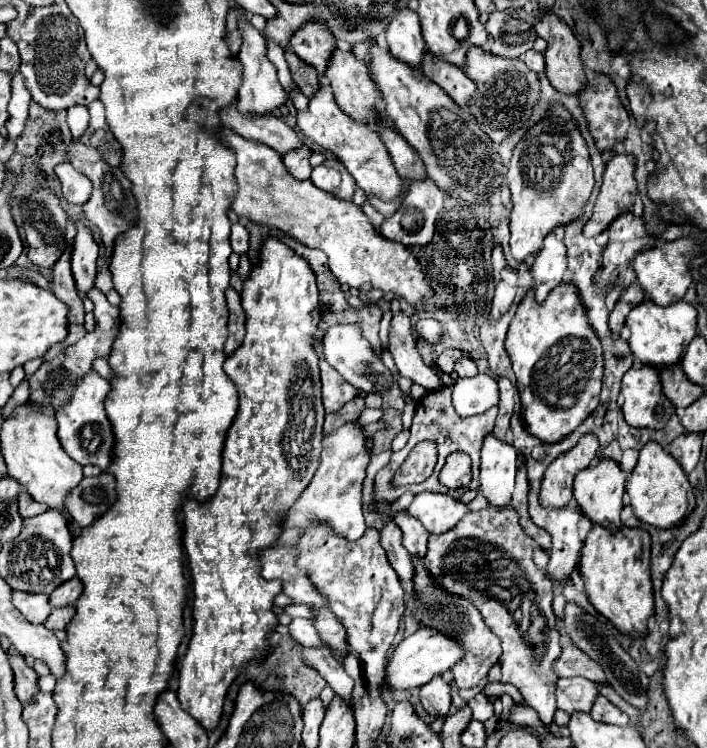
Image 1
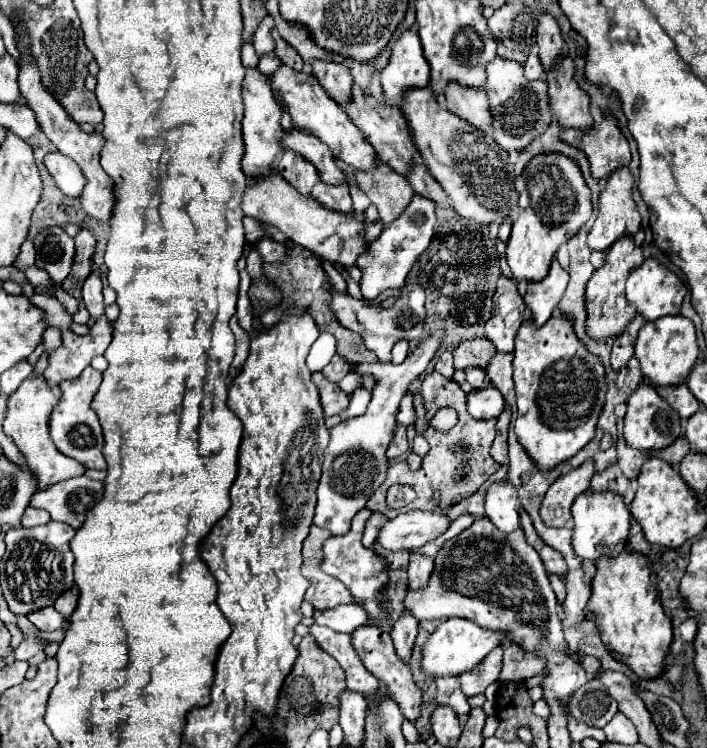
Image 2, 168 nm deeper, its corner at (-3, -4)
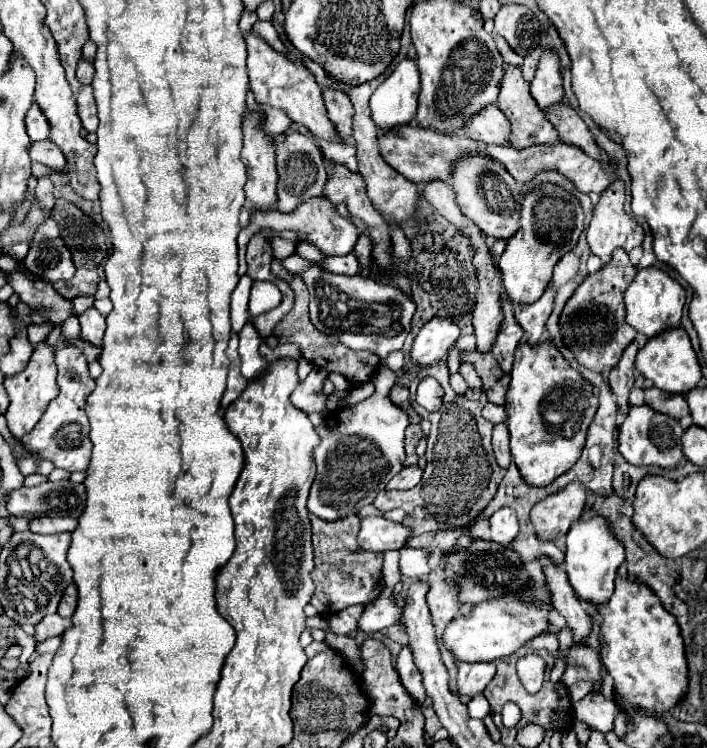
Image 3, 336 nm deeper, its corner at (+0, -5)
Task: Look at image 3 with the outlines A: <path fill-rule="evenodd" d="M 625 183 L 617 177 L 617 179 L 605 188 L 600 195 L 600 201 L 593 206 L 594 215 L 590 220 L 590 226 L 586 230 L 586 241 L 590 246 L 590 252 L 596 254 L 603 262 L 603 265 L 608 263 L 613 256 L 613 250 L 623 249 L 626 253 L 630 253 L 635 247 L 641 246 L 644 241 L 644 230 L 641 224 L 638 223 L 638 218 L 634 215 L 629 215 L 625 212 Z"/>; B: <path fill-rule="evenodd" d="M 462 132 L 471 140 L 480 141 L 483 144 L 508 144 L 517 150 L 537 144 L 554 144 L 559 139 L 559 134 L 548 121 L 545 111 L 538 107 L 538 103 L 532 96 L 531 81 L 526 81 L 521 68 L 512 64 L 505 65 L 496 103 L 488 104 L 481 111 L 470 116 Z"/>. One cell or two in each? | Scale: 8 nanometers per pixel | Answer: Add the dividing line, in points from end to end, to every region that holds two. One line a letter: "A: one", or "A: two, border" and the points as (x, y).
A: one
B: two, border (495, 104), (509, 122), (508, 143)

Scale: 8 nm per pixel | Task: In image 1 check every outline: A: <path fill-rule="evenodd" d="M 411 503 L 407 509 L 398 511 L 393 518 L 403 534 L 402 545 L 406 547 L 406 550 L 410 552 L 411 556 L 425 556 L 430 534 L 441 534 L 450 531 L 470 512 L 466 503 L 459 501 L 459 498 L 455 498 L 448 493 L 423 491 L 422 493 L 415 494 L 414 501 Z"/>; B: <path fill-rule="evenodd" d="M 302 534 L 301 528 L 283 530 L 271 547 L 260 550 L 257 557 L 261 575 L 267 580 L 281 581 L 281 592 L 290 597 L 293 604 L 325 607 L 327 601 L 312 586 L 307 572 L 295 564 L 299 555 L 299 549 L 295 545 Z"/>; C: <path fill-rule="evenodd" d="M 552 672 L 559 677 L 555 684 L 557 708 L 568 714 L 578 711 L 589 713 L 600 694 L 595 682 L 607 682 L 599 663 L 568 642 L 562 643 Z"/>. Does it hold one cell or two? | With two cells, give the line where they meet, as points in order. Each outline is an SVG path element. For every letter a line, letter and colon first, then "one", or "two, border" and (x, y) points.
A: two, border (406, 509), (419, 520), (430, 533)
B: one
C: two, border (559, 678), (561, 676), (578, 675), (594, 682)

